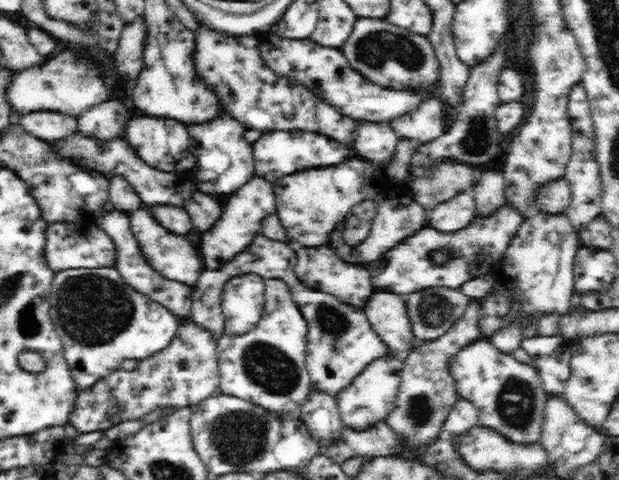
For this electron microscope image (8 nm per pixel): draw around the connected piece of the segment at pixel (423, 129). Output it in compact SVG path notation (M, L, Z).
M428 99L410 113L393 118L388 123L399 139L411 138L412 142L419 142L420 145L432 142L445 132L444 104L440 100Z

